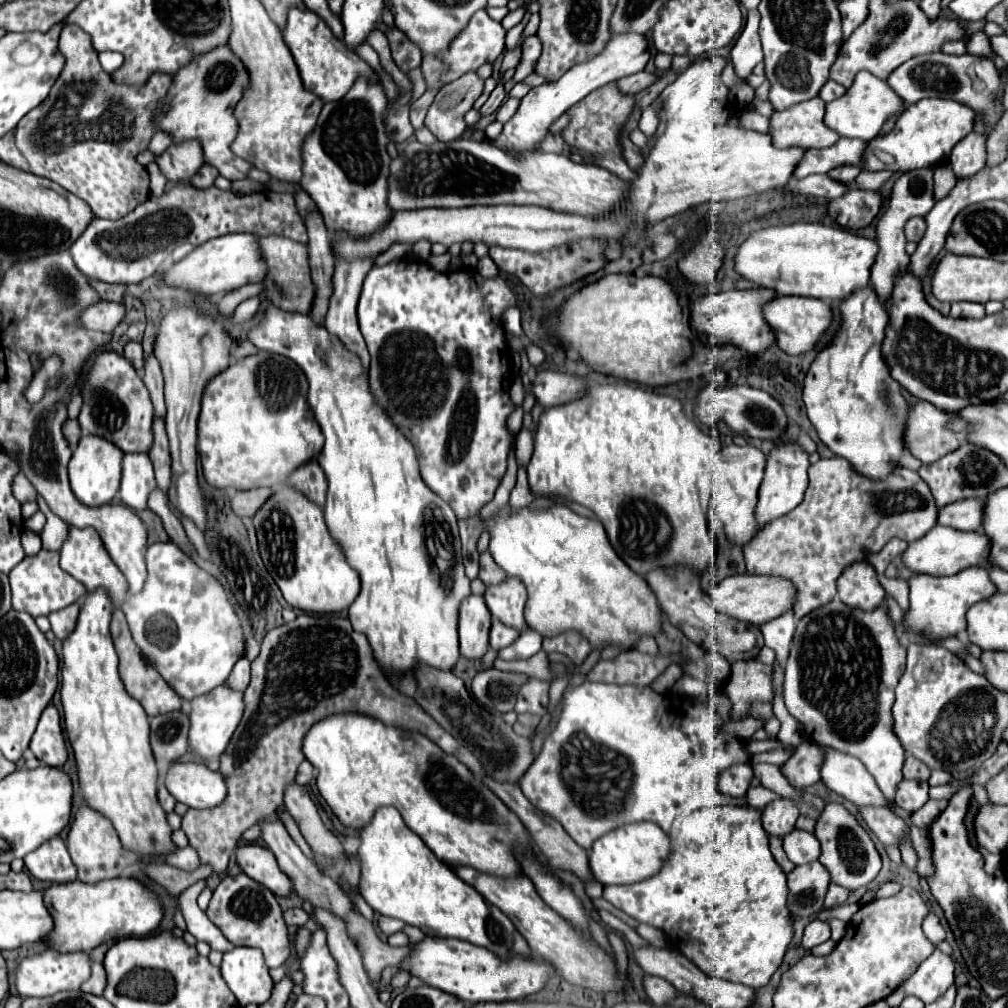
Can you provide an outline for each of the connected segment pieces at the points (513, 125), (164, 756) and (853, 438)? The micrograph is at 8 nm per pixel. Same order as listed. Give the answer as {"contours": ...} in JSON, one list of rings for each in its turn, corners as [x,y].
{"contours":[[[[625,33],[621,37],[611,37],[611,41],[607,43],[605,51],[599,53],[597,57],[593,57],[591,61],[575,65],[573,69],[569,69],[555,83],[543,83],[539,87],[533,87],[521,99],[521,105],[519,105],[517,113],[505,123],[503,133],[491,143],[495,143],[501,149],[513,149],[513,151],[537,149],[537,145],[549,133],[551,123],[559,115],[563,115],[571,105],[575,105],[577,101],[587,97],[591,91],[607,85],[609,81],[617,81],[621,77],[627,77],[627,75],[643,71],[647,61],[649,61],[649,41],[647,41],[645,35],[641,35],[641,33]]],[[[179,709],[151,719],[151,747],[157,761],[177,761],[187,751],[189,715]]],[[[873,287],[855,289],[851,297],[841,301],[839,313],[841,313],[841,327],[837,329],[833,341],[821,353],[817,353],[805,377],[803,401],[807,407],[807,415],[811,423],[815,425],[821,441],[835,455],[847,459],[857,473],[869,479],[885,479],[893,471],[897,459],[907,451],[901,441],[901,431],[903,431],[907,411],[909,411],[909,405],[901,395],[901,385],[891,379],[889,369],[881,355],[881,341],[883,341],[889,317],[877,293],[873,291]]]]}

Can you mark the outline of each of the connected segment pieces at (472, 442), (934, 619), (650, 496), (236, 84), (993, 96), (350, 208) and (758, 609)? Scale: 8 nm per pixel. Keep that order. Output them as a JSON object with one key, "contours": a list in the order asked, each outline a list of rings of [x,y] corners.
{"contours":[[[[399,259],[391,261],[381,267],[373,267],[363,283],[363,291],[359,297],[359,309],[357,309],[357,319],[359,319],[359,329],[365,337],[367,349],[371,353],[371,373],[369,373],[369,387],[373,389],[373,397],[377,397],[377,403],[389,413],[389,419],[401,429],[405,437],[411,437],[411,443],[417,449],[417,459],[419,459],[419,469],[421,469],[421,479],[433,493],[437,493],[457,515],[459,521],[475,517],[483,505],[487,505],[495,489],[499,487],[505,471],[507,471],[507,457],[509,451],[515,447],[517,433],[511,433],[507,427],[507,417],[513,411],[513,403],[509,399],[509,383],[507,383],[507,371],[509,371],[509,347],[503,337],[503,311],[515,305],[515,297],[507,283],[501,277],[495,279],[483,279],[475,269],[457,269],[451,273],[437,273],[429,263],[419,263],[411,259]]],[[[983,567],[963,569],[961,573],[949,577],[933,575],[913,575],[909,579],[909,609],[903,615],[901,627],[897,629],[903,643],[923,643],[929,645],[929,639],[947,639],[955,637],[965,629],[965,613],[977,601],[983,601],[995,593],[995,585],[989,581],[989,575]]],[[[627,383],[591,385],[585,399],[549,407],[541,413],[535,433],[535,451],[527,465],[529,489],[537,497],[557,495],[591,509],[603,523],[617,555],[639,575],[675,565],[689,565],[693,573],[705,575],[719,555],[713,551],[717,543],[708,532],[705,516],[710,489],[715,486],[713,459],[719,451],[710,454],[715,449],[716,439],[687,419],[677,399]]],[[[227,45],[217,47],[205,55],[195,57],[185,69],[179,69],[173,75],[173,85],[169,89],[171,109],[157,121],[159,131],[171,133],[175,137],[173,141],[199,139],[203,145],[205,163],[217,167],[219,173],[229,181],[245,179],[251,169],[251,163],[237,157],[229,147],[237,135],[237,119],[233,117],[233,109],[243,97],[243,87],[247,81],[249,75],[231,49]]],[[[929,53],[917,55],[903,65],[899,65],[889,77],[889,87],[903,99],[905,105],[917,103],[925,97],[939,97],[951,99],[971,107],[977,117],[983,117],[987,133],[997,125],[997,119],[1003,115],[1003,103],[999,99],[1003,91],[1003,79],[999,69],[995,67],[991,57],[977,57],[977,55],[945,55],[945,53]]],[[[359,79],[355,87],[337,103],[325,103],[315,131],[305,139],[305,171],[301,187],[317,203],[327,229],[363,237],[379,231],[391,217],[387,205],[387,135],[385,135],[385,91]]],[[[733,575],[723,579],[717,589],[713,591],[713,607],[719,613],[725,613],[729,617],[735,617],[745,623],[753,625],[763,625],[765,621],[771,621],[779,617],[781,613],[793,609],[797,591],[793,589],[791,581],[785,581],[783,577],[773,577],[773,575]]]]}

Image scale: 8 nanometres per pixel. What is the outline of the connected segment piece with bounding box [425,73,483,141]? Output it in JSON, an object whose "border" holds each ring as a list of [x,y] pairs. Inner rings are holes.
{"border":[[[465,73],[457,81],[451,81],[441,89],[437,101],[433,101],[425,125],[439,141],[453,141],[467,129],[465,113],[483,93],[483,81],[477,73]]]}

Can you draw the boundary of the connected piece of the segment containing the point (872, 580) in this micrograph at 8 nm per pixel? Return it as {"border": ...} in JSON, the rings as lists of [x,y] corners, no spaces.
{"border":[[[867,563],[849,565],[837,579],[837,591],[845,605],[863,611],[877,609],[885,597],[875,569]]]}

